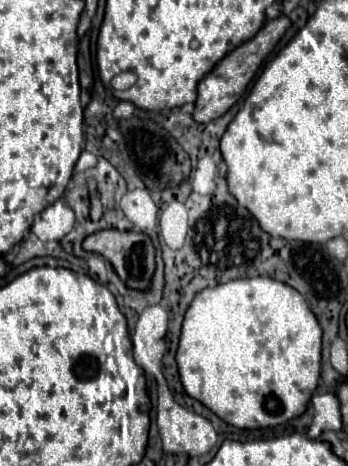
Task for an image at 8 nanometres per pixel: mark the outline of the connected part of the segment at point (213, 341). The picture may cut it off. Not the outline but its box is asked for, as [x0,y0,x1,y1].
[177,276,321,428]

